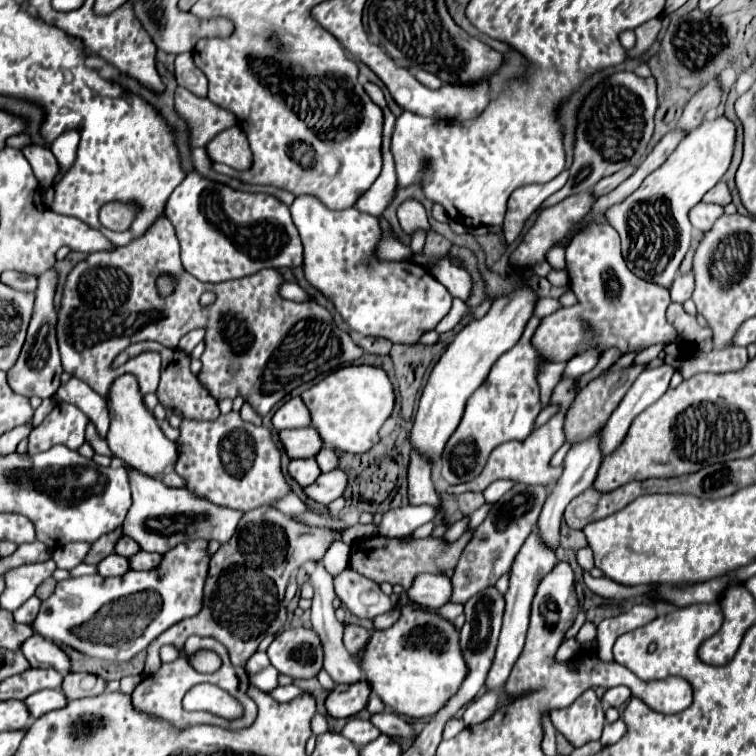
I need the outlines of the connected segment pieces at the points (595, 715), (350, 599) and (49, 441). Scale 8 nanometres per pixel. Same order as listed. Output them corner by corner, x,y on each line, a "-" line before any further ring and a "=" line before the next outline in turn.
585,691
575,703
561,711
553,711
551,721
559,733
567,737
573,747
581,747
601,737
605,713
595,691
=
343,571
335,577
335,593
359,619
375,619
393,609
391,599
379,589
379,585
355,571
=
58,403
29,435
29,455
51,449
53,445
65,445
69,449
79,449
85,439
85,430
89,417
71,405

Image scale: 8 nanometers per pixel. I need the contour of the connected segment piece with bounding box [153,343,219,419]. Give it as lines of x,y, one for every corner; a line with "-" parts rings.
159,343
153,345
161,357
163,357
163,369
161,369
161,383
157,388
157,397
159,403
165,407
175,407
183,417
189,415
189,419
217,419
219,417
219,407
217,407
217,399
199,383
199,379
191,373
189,369
189,355
179,351
179,349
167,349
161,347

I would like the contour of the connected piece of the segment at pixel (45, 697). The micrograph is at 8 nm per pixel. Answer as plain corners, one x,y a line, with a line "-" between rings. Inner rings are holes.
49,689
49,691
37,691
37,695
29,695
29,699
25,699
25,705
29,707
31,717
39,719
49,711
63,709
67,705
67,699
59,689

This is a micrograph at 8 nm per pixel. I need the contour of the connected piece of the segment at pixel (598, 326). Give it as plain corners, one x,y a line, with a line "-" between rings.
609,223
589,225
569,243
567,271
577,303
543,317
533,335
533,347
545,361
567,363
589,349
599,349
603,353
611,347
621,355
627,355
639,353
657,343
669,345
675,341
677,331
665,317
671,303
669,291
661,285
639,279
627,269
619,247
619,235

